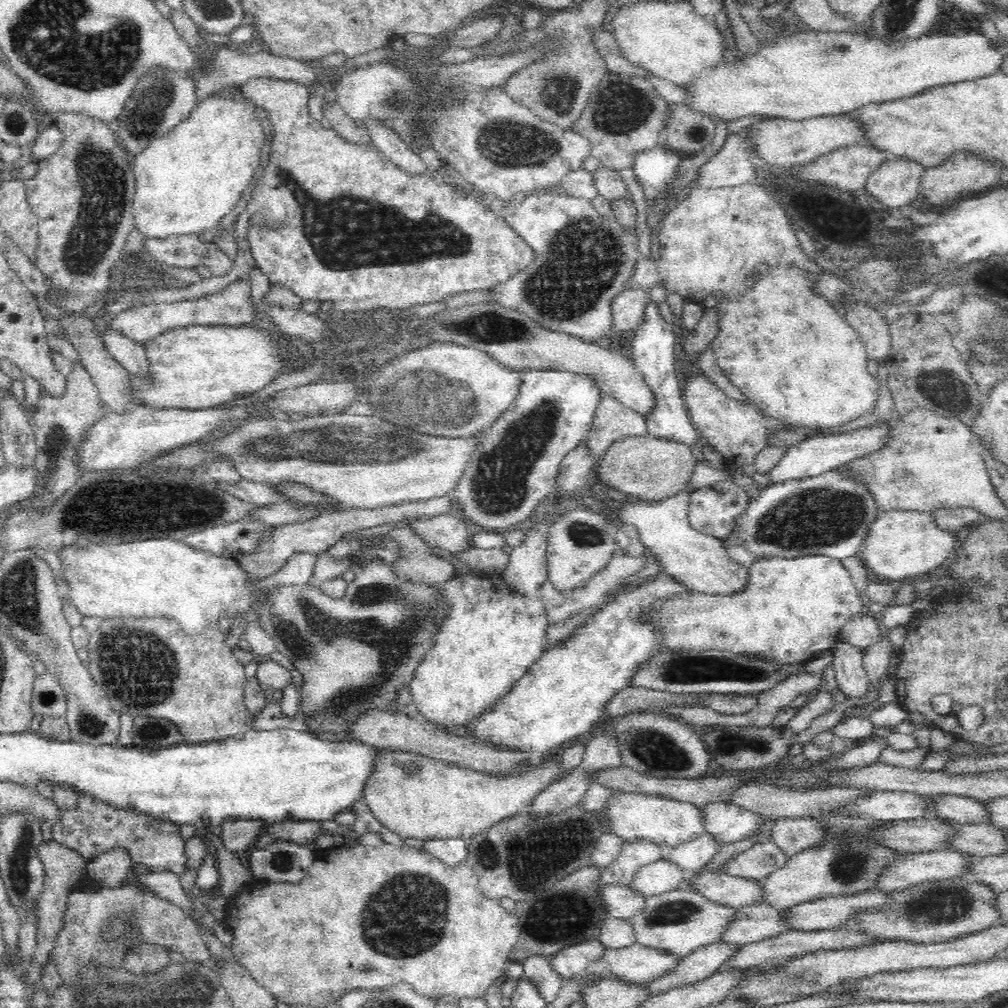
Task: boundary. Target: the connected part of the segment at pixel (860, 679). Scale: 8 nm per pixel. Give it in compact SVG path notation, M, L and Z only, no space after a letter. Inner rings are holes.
M841 634L832 648L835 652L833 667L836 675L836 688L846 699L856 703L871 692L871 683L863 665L864 650L850 644L841 643Z

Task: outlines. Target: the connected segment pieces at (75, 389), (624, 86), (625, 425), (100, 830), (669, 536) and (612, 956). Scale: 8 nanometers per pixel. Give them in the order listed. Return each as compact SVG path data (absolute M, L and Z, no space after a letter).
M75 364L72 374L66 379L66 388L62 396L52 396L43 392L38 408L29 419L37 442L37 457L34 464L36 469L36 489L32 497L22 506L29 516L40 518L56 506L56 502L74 488L80 478L81 462L79 452L87 439L89 430L105 417L104 403L99 397L96 383L85 367Z
M608 72L601 84L591 92L582 116L572 130L584 136L592 145L592 156L615 171L630 168L634 155L655 148L661 130L671 121L672 103L661 97L656 87L646 78L621 76Z
M604 394L584 443L597 463L617 440L648 435L647 432L646 420L613 396Z
M80 795L78 807L62 811L61 819L51 827L53 839L66 848L75 850L84 860L93 860L108 848L125 848L144 871L169 871L184 874L186 870L185 842L180 835L180 827L164 819L154 819L140 813L116 809L96 797Z
M680 492L674 498L650 504L636 500L632 503L613 505L623 525L632 525L638 532L638 540L661 565L662 571L671 574L696 593L732 594L742 590L748 582L749 572L733 562L715 536L702 534L690 525L690 498L688 492Z
M638 943L620 950L606 949L603 956L603 962L614 978L640 984L672 974L682 964L682 959L667 950Z

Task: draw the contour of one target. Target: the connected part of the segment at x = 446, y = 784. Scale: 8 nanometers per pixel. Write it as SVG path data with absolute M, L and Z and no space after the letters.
M378 749L373 773L366 778L361 799L375 818L404 840L447 838L471 840L497 822L528 809L546 786L557 782L563 767L555 754L521 775L490 775L450 766L442 760L400 750Z

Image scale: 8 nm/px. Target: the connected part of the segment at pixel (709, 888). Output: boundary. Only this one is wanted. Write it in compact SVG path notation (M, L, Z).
M704 873L693 882L693 888L690 889L708 900L736 909L765 902L762 880L746 879L728 873Z

